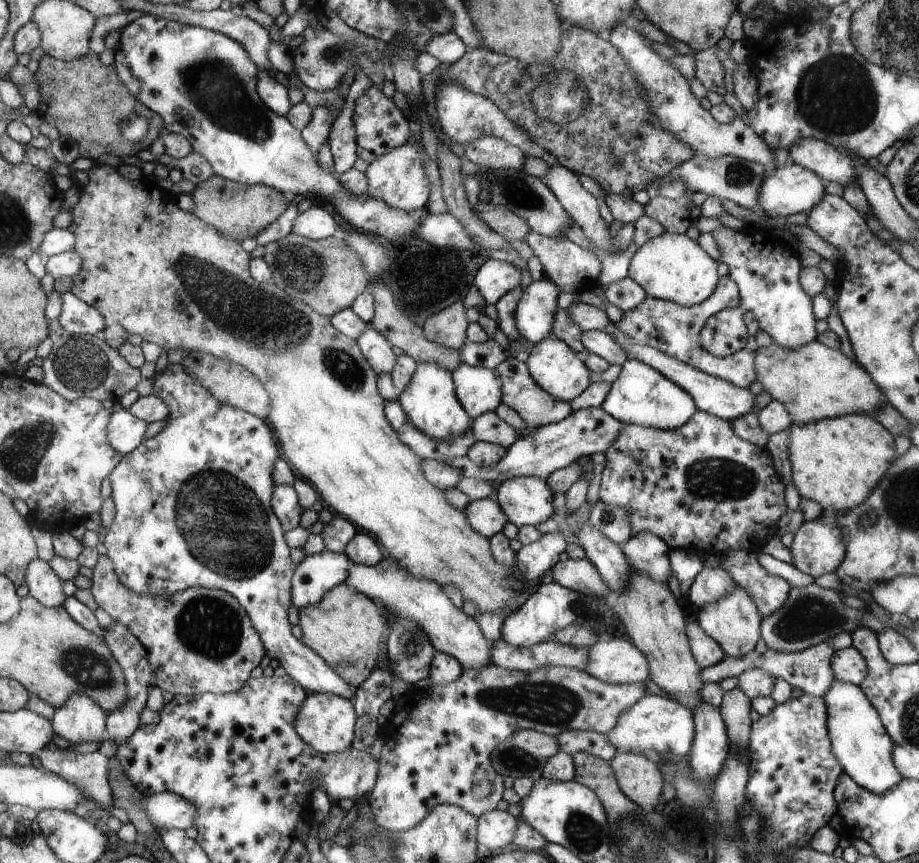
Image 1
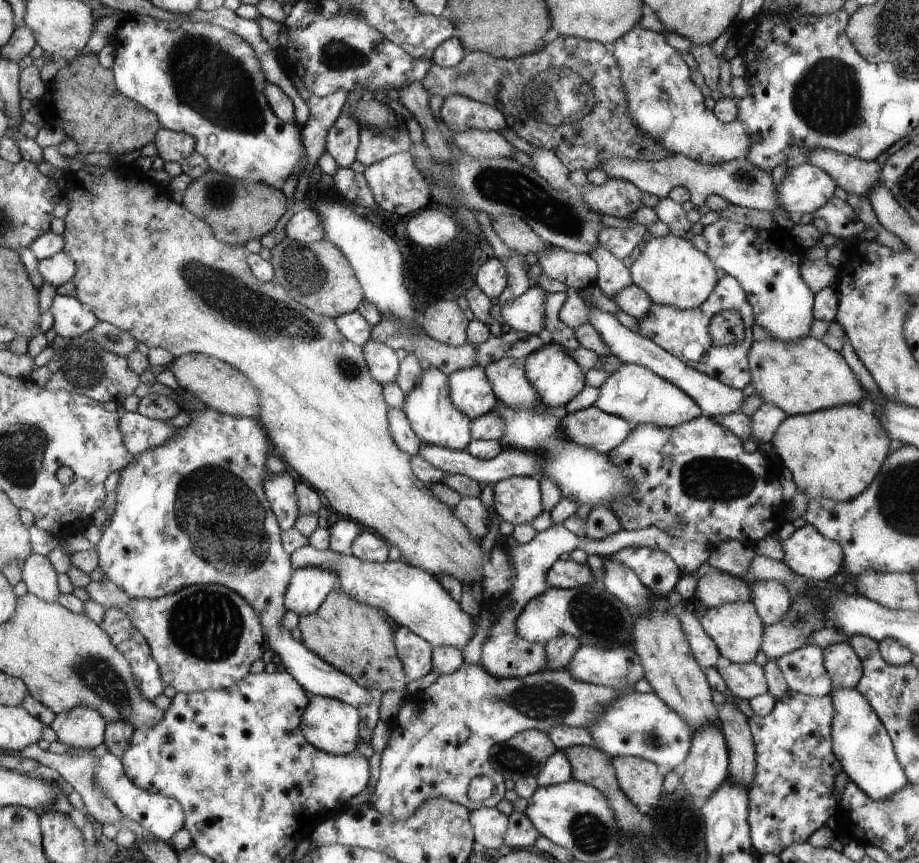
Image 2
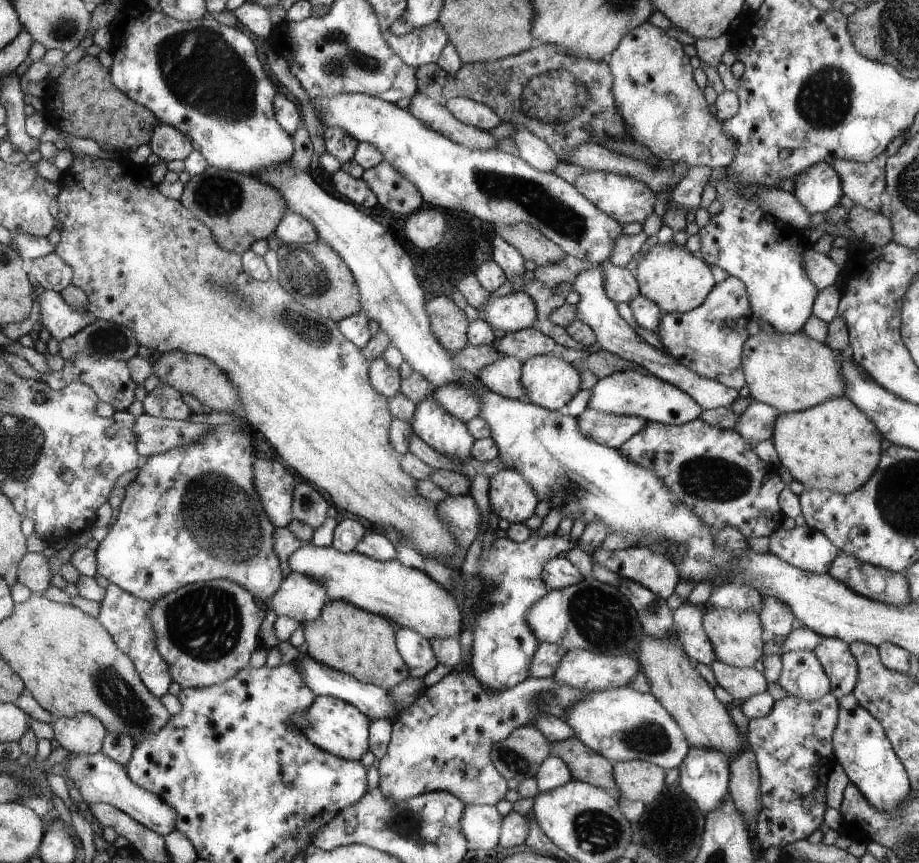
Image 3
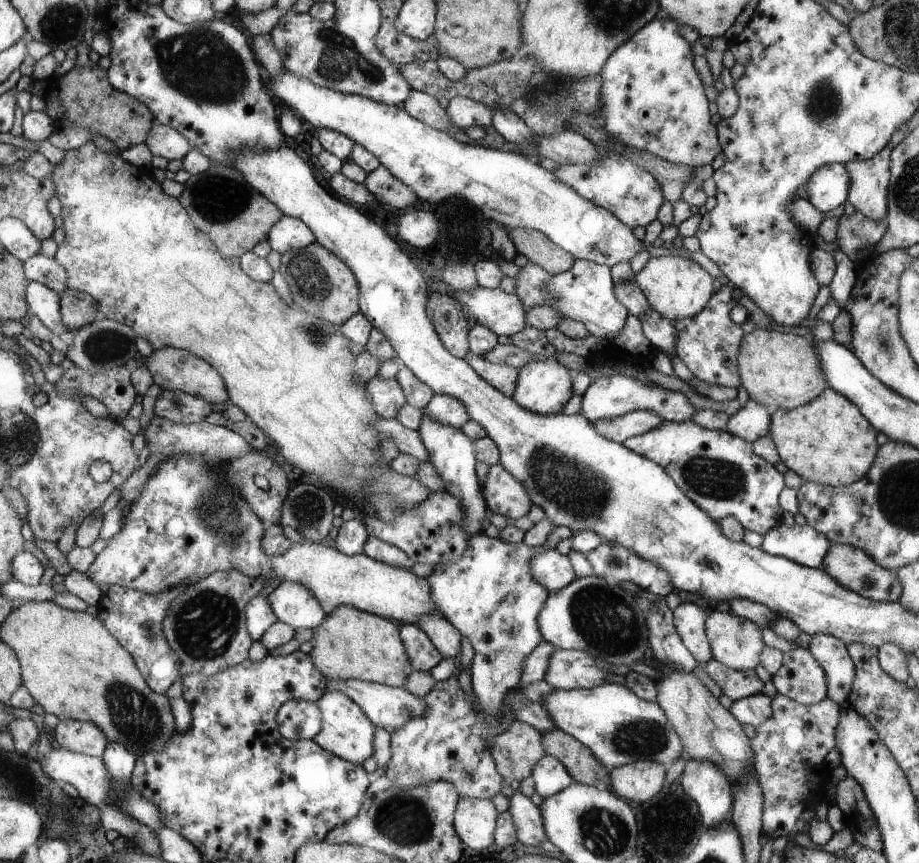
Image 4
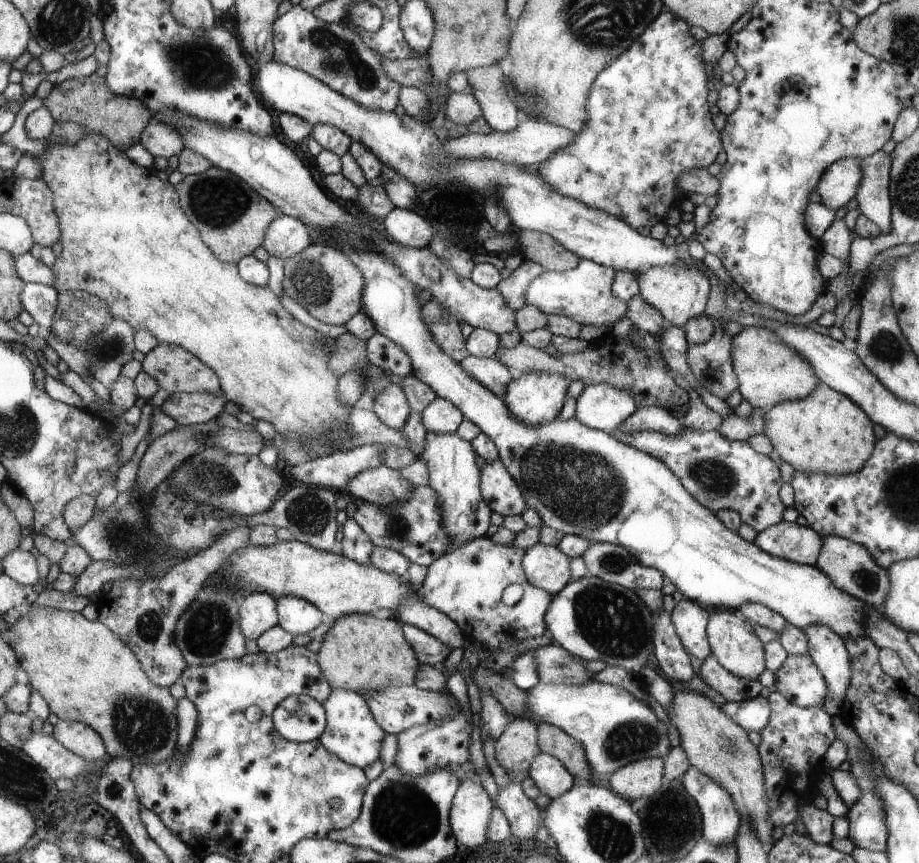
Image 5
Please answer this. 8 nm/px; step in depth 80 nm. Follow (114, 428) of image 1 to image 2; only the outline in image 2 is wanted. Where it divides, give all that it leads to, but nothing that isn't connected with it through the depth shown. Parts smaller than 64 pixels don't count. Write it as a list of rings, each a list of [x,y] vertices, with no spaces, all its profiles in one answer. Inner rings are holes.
[[[126,411],[120,418],[119,426],[124,435],[124,444],[133,455],[167,441],[179,431],[179,428],[168,426],[165,421],[154,420],[130,411]]]

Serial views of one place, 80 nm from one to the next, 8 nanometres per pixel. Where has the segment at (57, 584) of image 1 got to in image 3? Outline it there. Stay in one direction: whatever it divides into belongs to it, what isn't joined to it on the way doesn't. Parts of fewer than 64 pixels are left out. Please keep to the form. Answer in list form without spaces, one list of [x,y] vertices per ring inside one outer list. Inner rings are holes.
[[[44,553],[26,554],[18,564],[18,582],[36,595],[50,588],[53,578],[48,566],[48,556]]]

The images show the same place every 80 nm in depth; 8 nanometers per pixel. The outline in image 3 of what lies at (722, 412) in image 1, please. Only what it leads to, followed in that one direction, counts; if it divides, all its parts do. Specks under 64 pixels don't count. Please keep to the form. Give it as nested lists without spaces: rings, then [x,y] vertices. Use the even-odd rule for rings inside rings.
[[[601,265],[598,268],[586,268],[578,274],[574,282],[567,285],[568,290],[574,290],[580,296],[576,304],[576,318],[590,326],[596,335],[597,344],[603,350],[612,352],[628,362],[634,362],[642,368],[650,371],[650,374],[662,379],[665,382],[673,384],[680,390],[685,391],[692,399],[705,410],[716,410],[716,408],[728,408],[734,405],[734,401],[739,398],[739,392],[732,388],[727,388],[716,382],[688,370],[688,368],[679,364],[671,355],[650,344],[636,335],[634,330],[626,323],[626,320],[619,314],[618,304],[606,296],[604,290],[604,268]]]

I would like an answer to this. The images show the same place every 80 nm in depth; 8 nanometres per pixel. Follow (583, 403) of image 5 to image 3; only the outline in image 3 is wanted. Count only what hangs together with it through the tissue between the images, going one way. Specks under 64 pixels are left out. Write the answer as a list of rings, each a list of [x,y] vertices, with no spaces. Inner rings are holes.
[[[622,370],[607,378],[597,380],[590,388],[592,396],[588,408],[614,416],[638,416],[648,423],[684,425],[701,417],[704,408],[685,391],[650,374],[638,370]]]

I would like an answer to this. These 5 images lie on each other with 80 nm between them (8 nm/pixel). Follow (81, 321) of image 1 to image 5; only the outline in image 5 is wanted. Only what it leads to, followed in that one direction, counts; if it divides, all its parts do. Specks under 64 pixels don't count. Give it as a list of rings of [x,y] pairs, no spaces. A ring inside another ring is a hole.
[[[26,283],[21,294],[24,310],[45,330],[50,330],[55,322],[59,298],[56,288],[42,283]]]

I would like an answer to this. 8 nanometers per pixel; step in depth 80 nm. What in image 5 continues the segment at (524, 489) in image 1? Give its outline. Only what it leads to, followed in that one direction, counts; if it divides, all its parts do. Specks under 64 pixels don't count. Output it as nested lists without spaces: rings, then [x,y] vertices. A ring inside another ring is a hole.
[[[499,459],[486,462],[486,466],[482,468],[481,490],[493,512],[504,517],[521,515],[530,507],[520,484]]]

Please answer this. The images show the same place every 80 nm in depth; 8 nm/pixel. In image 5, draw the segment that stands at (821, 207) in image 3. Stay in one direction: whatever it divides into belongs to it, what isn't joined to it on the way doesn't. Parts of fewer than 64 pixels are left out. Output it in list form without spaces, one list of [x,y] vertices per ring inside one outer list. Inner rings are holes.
[[[842,159],[833,162],[821,174],[821,180],[816,185],[816,192],[821,198],[821,203],[830,210],[837,211],[856,196],[858,186],[862,180],[858,159]]]

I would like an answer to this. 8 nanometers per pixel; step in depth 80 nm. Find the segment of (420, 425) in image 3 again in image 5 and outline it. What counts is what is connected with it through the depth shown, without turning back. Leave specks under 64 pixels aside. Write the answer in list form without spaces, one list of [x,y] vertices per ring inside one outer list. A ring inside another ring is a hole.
[[[425,432],[425,447],[421,458],[429,470],[429,486],[439,494],[439,501],[445,514],[445,527],[455,548],[475,538],[486,537],[490,526],[493,510],[482,494],[481,470],[476,463],[476,455],[472,443],[457,432]]]

